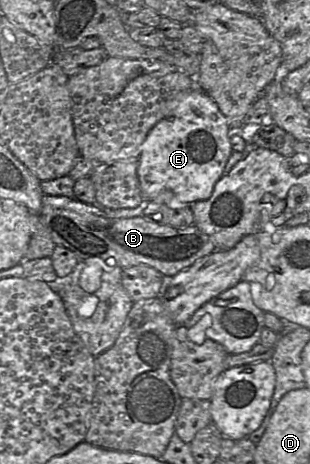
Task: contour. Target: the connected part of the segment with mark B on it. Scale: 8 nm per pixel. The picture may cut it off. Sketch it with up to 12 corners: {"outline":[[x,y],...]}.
{"outline":[[44,194],[39,217],[79,261],[174,276],[216,250],[195,224],[111,218]]}

